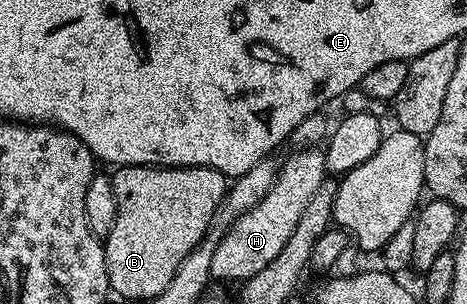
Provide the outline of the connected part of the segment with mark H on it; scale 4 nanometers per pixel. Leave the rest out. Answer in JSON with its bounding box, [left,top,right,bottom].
[211,148,328,280]

